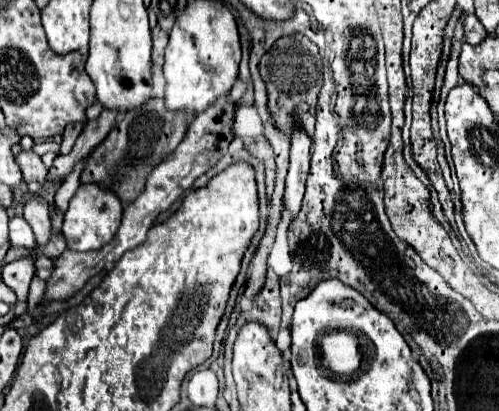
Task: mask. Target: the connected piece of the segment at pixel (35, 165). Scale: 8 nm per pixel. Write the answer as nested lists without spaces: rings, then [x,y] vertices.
[[[21,151],[17,155],[17,163],[21,167],[21,173],[23,173],[23,181],[25,183],[31,183],[31,181],[39,181],[43,183],[45,177],[47,177],[47,167],[43,165],[41,157],[35,155],[33,151]]]

